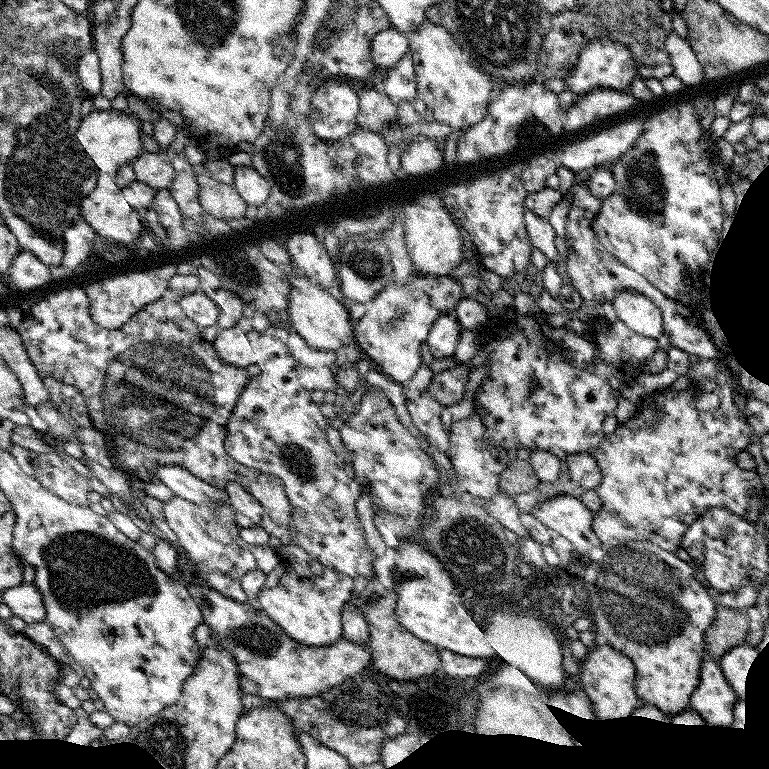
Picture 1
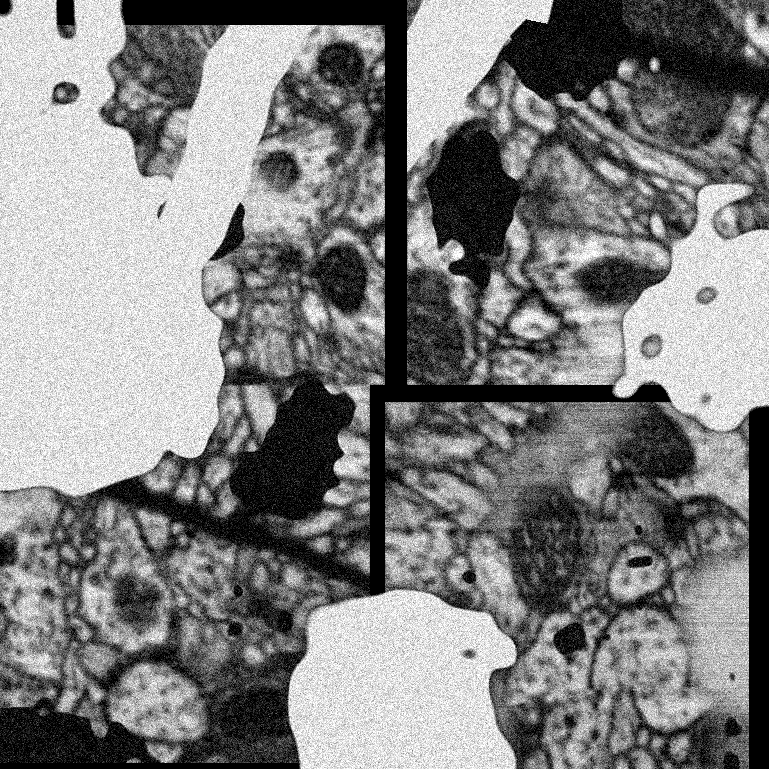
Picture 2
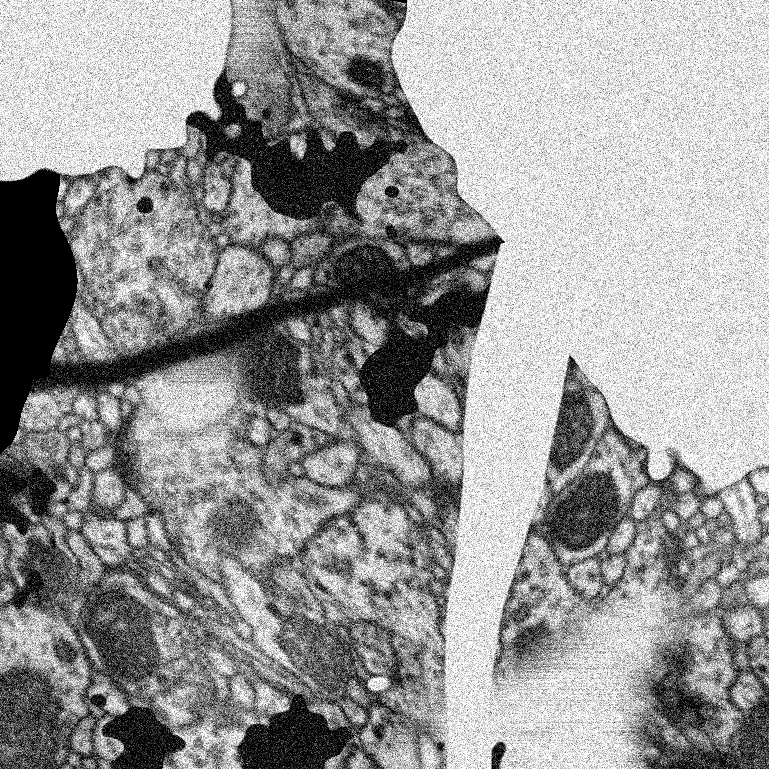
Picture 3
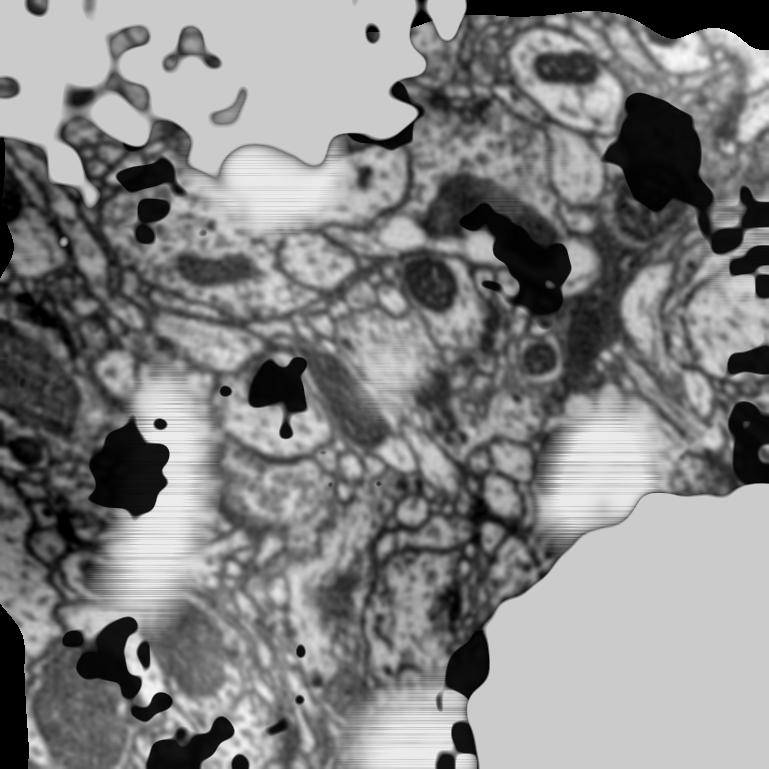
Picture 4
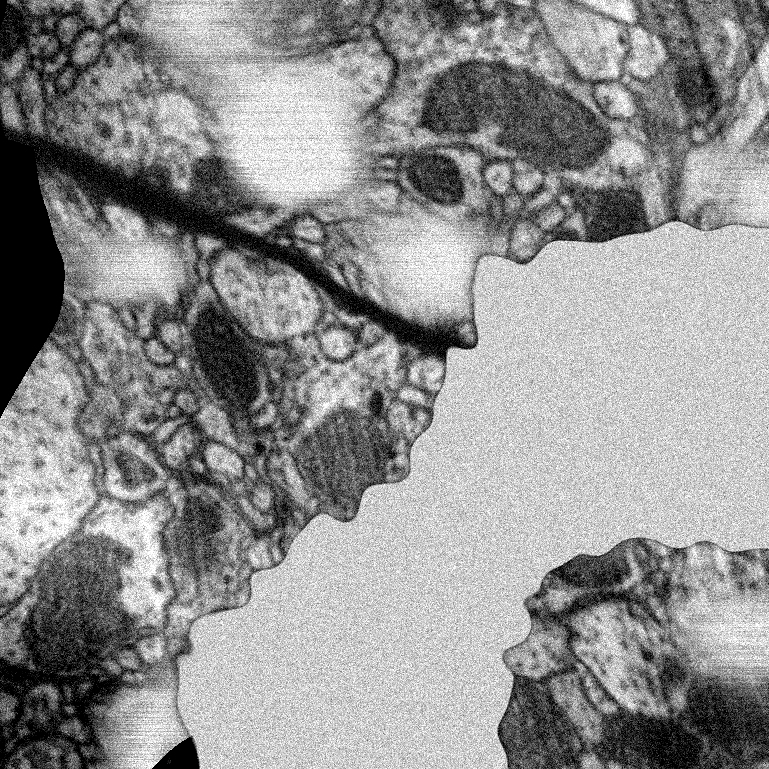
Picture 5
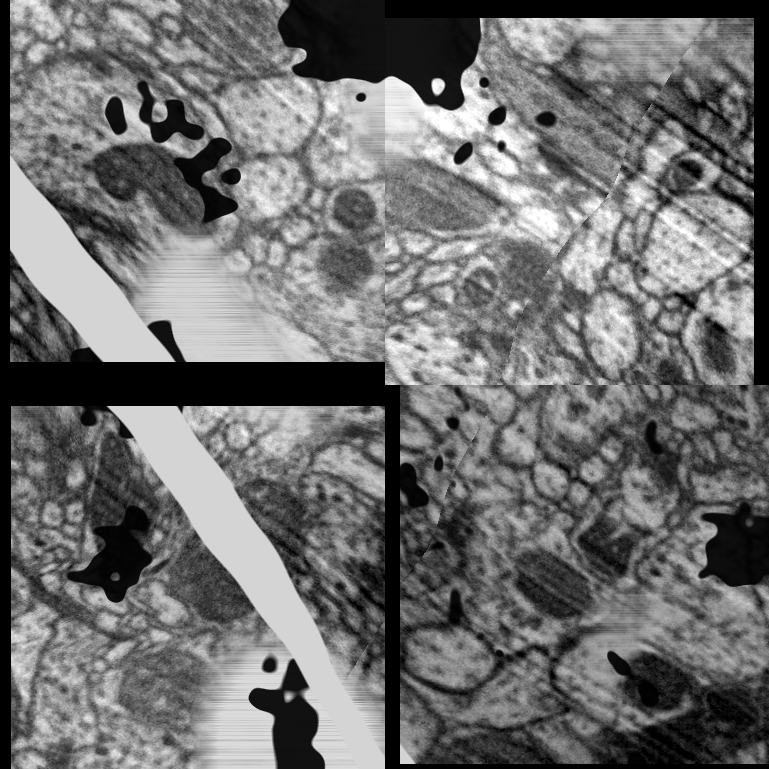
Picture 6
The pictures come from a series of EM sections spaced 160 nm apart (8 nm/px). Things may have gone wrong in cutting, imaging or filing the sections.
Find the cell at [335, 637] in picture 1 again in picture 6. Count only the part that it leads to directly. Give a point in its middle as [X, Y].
[453, 657]

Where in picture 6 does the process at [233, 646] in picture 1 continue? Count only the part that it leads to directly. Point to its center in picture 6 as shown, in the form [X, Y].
[514, 699]

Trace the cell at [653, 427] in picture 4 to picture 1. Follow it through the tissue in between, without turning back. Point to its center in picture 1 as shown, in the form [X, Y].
[434, 244]

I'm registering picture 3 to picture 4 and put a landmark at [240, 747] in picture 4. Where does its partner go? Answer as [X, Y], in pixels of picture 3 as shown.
[194, 721]

